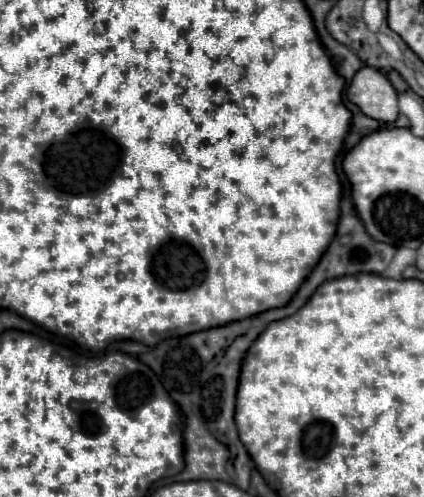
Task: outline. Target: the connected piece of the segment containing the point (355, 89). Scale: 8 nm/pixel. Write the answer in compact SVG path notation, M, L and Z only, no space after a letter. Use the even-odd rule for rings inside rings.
M363 66L353 78L347 90L347 98L357 104L363 114L379 122L393 124L399 116L397 90L391 86L389 78L377 68Z

